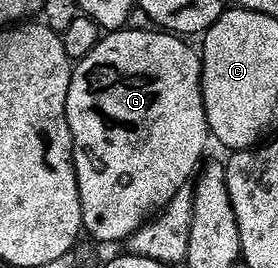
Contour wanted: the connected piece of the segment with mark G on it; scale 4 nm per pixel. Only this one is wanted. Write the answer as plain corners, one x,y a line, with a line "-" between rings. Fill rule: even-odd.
164,29
115,31
101,38
93,52
74,66
71,89
67,93
67,121
73,138
73,164
77,170
77,184
81,194
81,218
84,230
88,234
90,231
101,243
124,244
128,241
150,220
160,215
180,191
190,186
189,178
196,173
197,166
199,166
198,171
202,166
201,158
204,157
209,143
211,144
211,136
201,92
201,56
185,43
188,42
184,38

